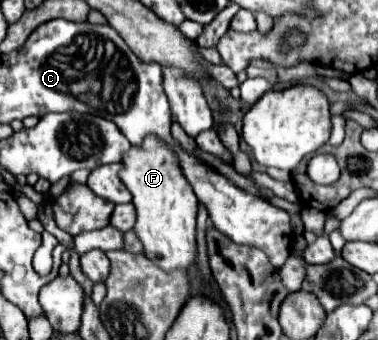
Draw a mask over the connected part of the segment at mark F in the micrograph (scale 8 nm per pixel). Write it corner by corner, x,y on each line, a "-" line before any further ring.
148,135
140,147
130,147
122,155
120,179
132,193
136,207
136,233
144,243
144,255
156,261
160,269
188,269
196,259
196,211
198,199
186,181
174,149
160,137

